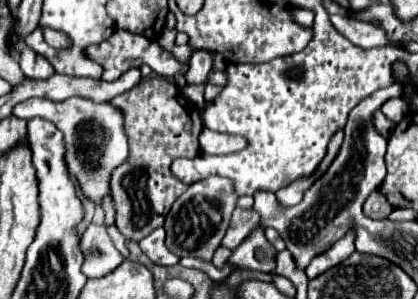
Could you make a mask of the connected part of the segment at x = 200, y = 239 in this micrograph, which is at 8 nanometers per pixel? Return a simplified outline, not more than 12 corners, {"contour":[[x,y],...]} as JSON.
{"contour":[[228,179],[192,183],[166,215],[166,247],[210,263],[236,207]]}

